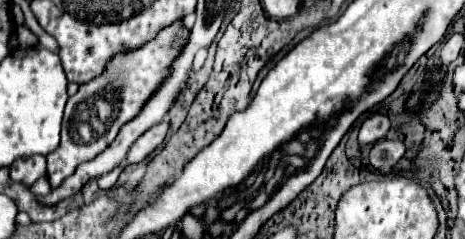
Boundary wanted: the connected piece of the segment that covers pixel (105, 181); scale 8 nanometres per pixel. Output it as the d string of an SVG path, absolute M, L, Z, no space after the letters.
M115 168L112 172L102 175L97 179L97 185L99 189L108 190L113 187L122 172L122 168Z

